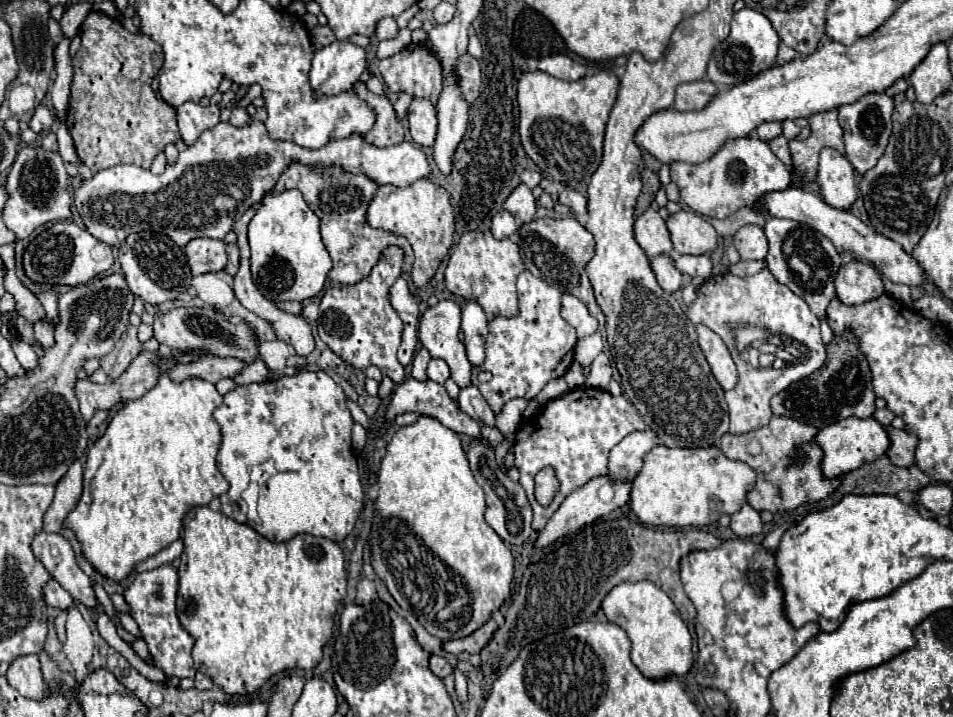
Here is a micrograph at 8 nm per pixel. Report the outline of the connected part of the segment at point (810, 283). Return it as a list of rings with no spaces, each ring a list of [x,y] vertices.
[[[770,217],[764,225],[764,233],[770,243],[766,265],[772,275],[798,297],[802,297],[818,319],[826,319],[826,307],[834,299],[834,277],[842,267],[842,255],[822,233],[814,231],[806,223],[794,223],[792,219]]]

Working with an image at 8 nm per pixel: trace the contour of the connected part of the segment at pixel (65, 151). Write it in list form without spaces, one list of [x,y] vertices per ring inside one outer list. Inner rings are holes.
[[[60,125],[56,135],[58,135],[58,147],[60,147],[60,155],[62,155],[62,159],[64,159],[64,161],[68,161],[68,163],[78,165],[78,163],[80,163],[80,157],[78,157],[78,155],[76,155],[76,151],[74,151],[72,137],[70,137],[70,133],[68,133],[66,125]]]

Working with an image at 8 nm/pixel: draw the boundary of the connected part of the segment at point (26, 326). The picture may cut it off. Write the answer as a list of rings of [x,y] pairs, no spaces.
[[[18,317],[18,319],[16,319],[16,327],[20,329],[20,337],[22,337],[24,341],[30,341],[30,343],[34,343],[34,341],[36,341],[36,339],[34,339],[34,335],[32,335],[32,323],[30,323],[28,319]]]

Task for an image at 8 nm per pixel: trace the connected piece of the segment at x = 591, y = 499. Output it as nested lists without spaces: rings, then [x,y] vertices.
[[[602,475],[602,477],[594,477],[590,479],[586,485],[582,485],[580,489],[572,491],[564,503],[558,507],[558,511],[550,517],[548,525],[540,531],[534,547],[536,549],[544,549],[546,545],[552,545],[556,543],[558,539],[566,537],[568,533],[574,533],[590,523],[594,523],[596,519],[600,519],[602,515],[608,515],[610,511],[622,507],[624,503],[628,503],[628,493],[630,493],[630,483],[612,483],[612,479],[608,475]]]

